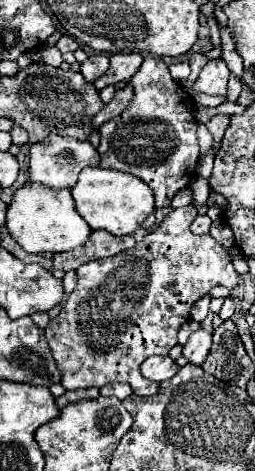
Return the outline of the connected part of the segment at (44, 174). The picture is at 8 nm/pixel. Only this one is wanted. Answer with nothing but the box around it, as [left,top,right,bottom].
[29,133,99,189]

